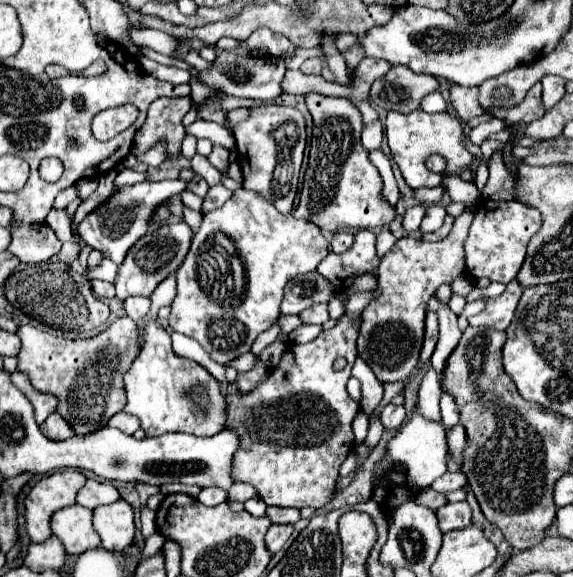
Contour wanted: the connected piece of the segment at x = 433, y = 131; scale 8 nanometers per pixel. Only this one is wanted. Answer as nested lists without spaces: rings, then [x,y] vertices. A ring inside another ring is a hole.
[[[390,111],[386,117],[386,139],[392,151],[392,157],[396,165],[402,171],[404,181],[412,189],[420,187],[438,187],[444,183],[446,177],[460,175],[462,169],[472,165],[474,157],[460,145],[460,135],[462,135],[462,125],[460,121],[450,115],[450,113],[436,113],[430,115],[426,111],[414,111],[412,115],[400,115],[398,111]],[[430,155],[440,155],[446,159],[448,167],[442,173],[434,173],[426,167],[426,159]]]

